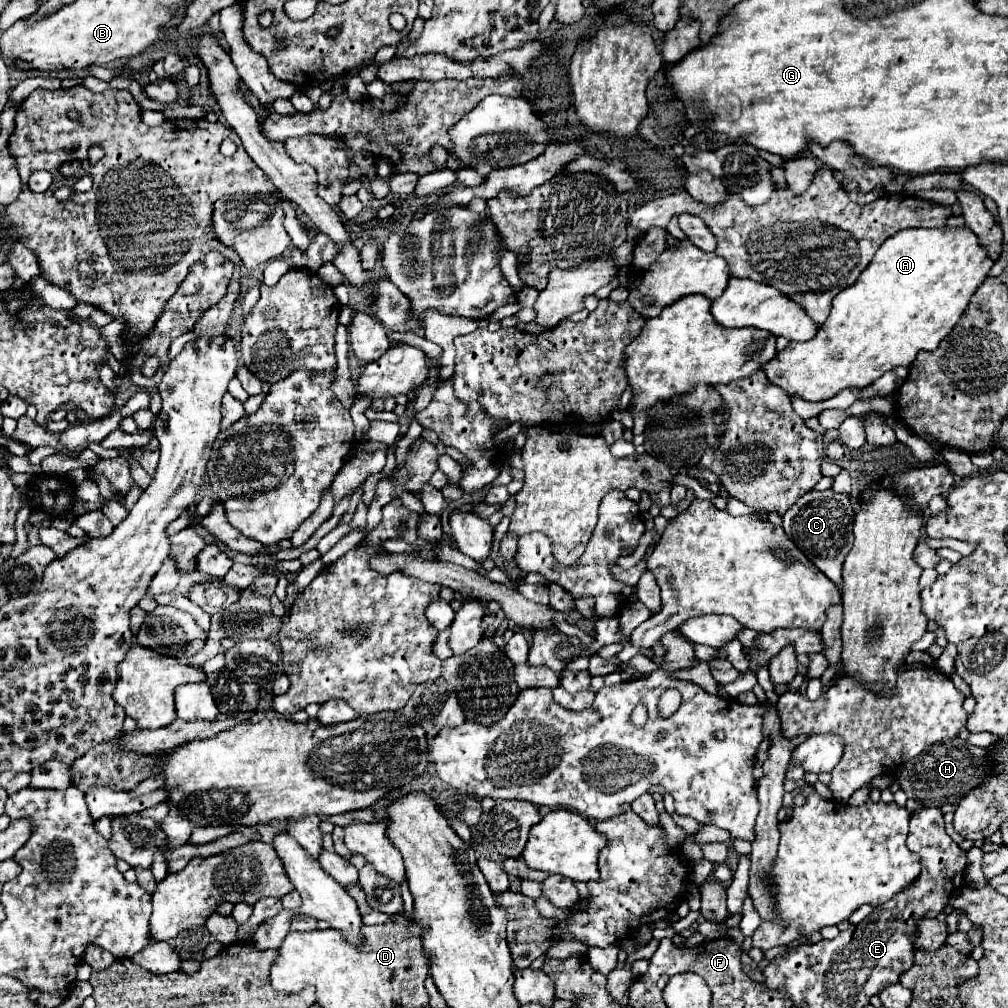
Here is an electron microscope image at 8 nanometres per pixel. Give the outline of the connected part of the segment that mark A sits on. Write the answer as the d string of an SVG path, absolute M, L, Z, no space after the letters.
M960 226L960 228L938 228L938 230L932 230L932 228L906 228L902 232L896 232L894 236L890 236L880 248L878 252L874 254L872 258L872 264L866 266L866 270L860 274L860 278L850 286L850 288L844 288L836 298L834 298L834 304L832 304L832 310L830 310L830 316L828 320L818 328L816 336L812 340L806 340L806 342L790 342L782 352L778 352L774 356L774 360L770 360L766 366L762 366L762 370L766 372L768 380L776 386L780 386L782 390L786 390L790 396L800 396L804 400L810 400L810 402L820 402L820 400L828 400L832 396L836 396L840 390L844 388L864 388L864 386L870 386L876 378L880 378L884 372L888 372L892 366L910 366L912 360L916 358L916 354L920 350L934 350L938 348L940 340L944 336L950 334L950 330L958 324L958 320L962 318L962 314L966 312L974 292L982 286L982 282L986 280L990 268L992 268L994 260L988 256L988 250L986 246L980 244L980 238L968 228L968 226Z

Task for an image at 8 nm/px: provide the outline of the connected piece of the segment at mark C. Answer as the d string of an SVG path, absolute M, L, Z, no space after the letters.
M810 490L800 496L796 504L782 516L786 536L834 582L842 584L842 562L852 548L852 524L856 516L856 504L848 494L836 494L834 490L818 492Z

